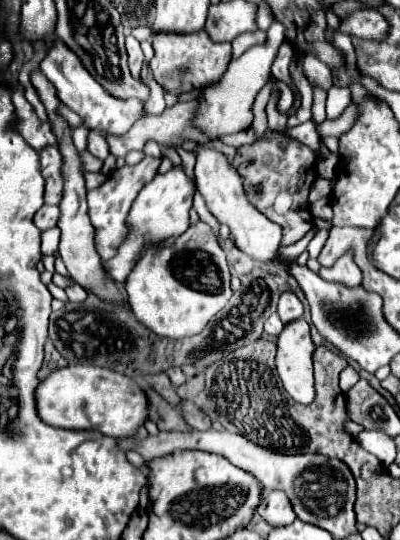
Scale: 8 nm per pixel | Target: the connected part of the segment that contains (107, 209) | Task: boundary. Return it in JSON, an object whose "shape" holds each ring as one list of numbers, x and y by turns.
{"shape":[[145,157,141,163,137,163,133,167,125,165,123,169,115,169,101,187,87,193,89,219,91,219,91,225,95,227,95,247,97,247,97,253,101,255,103,261,107,261,115,255,115,251,117,251,117,247,123,241,125,231,127,231,125,229,125,217,129,213,129,207,131,207,133,199,137,197,137,193,143,189,143,185,154,179,161,161,163,161,163,157,159,157,159,159]]}

